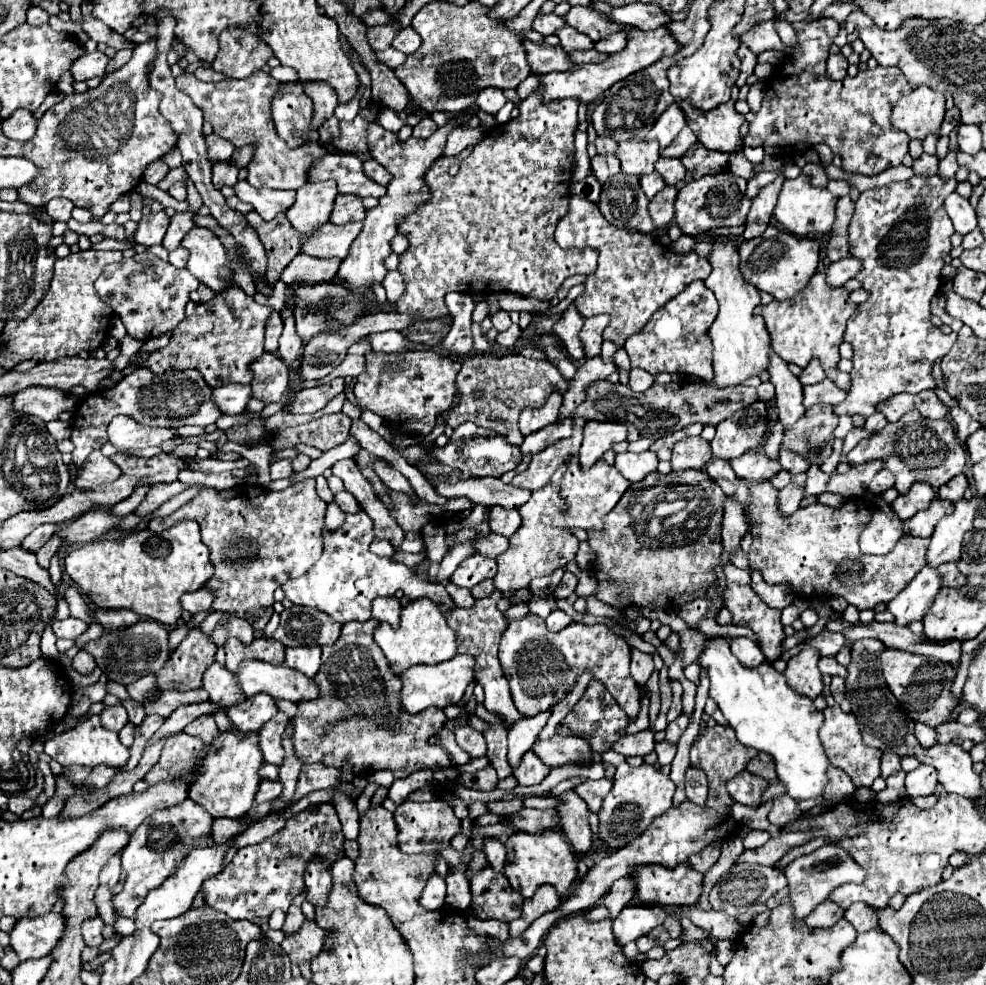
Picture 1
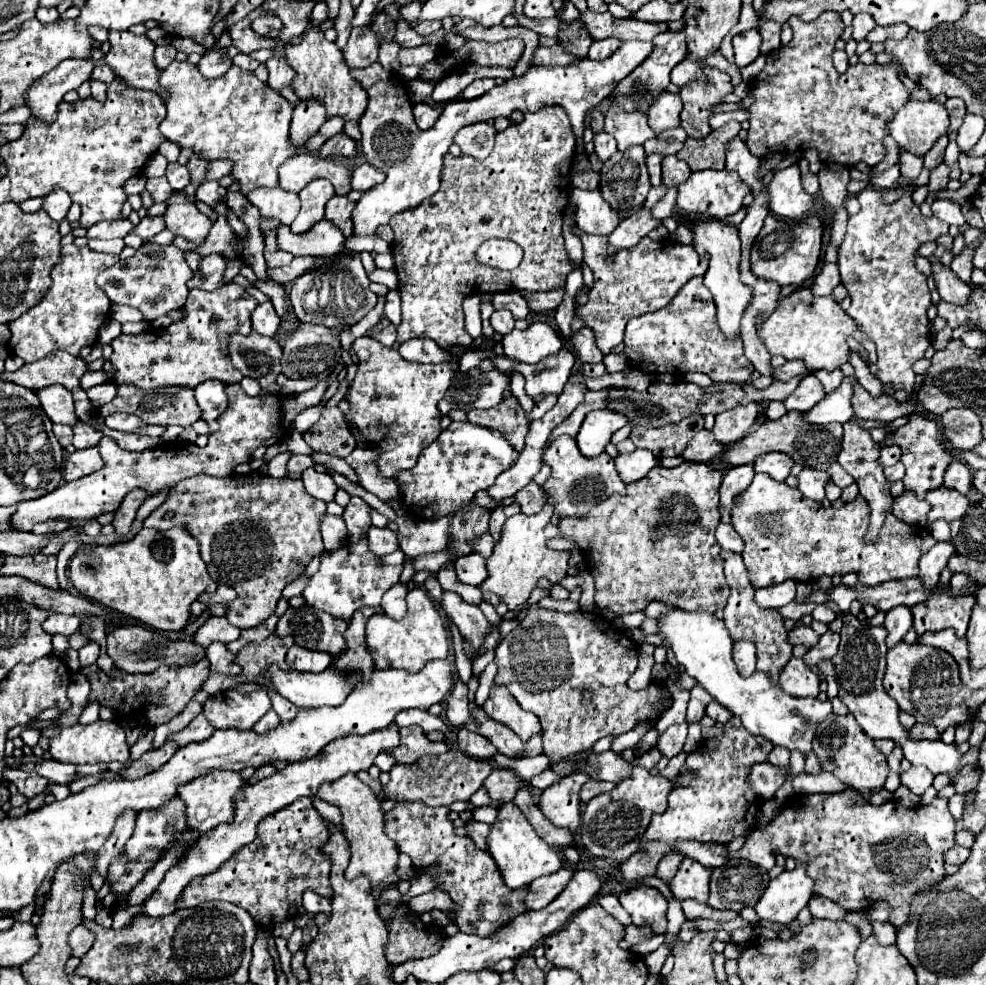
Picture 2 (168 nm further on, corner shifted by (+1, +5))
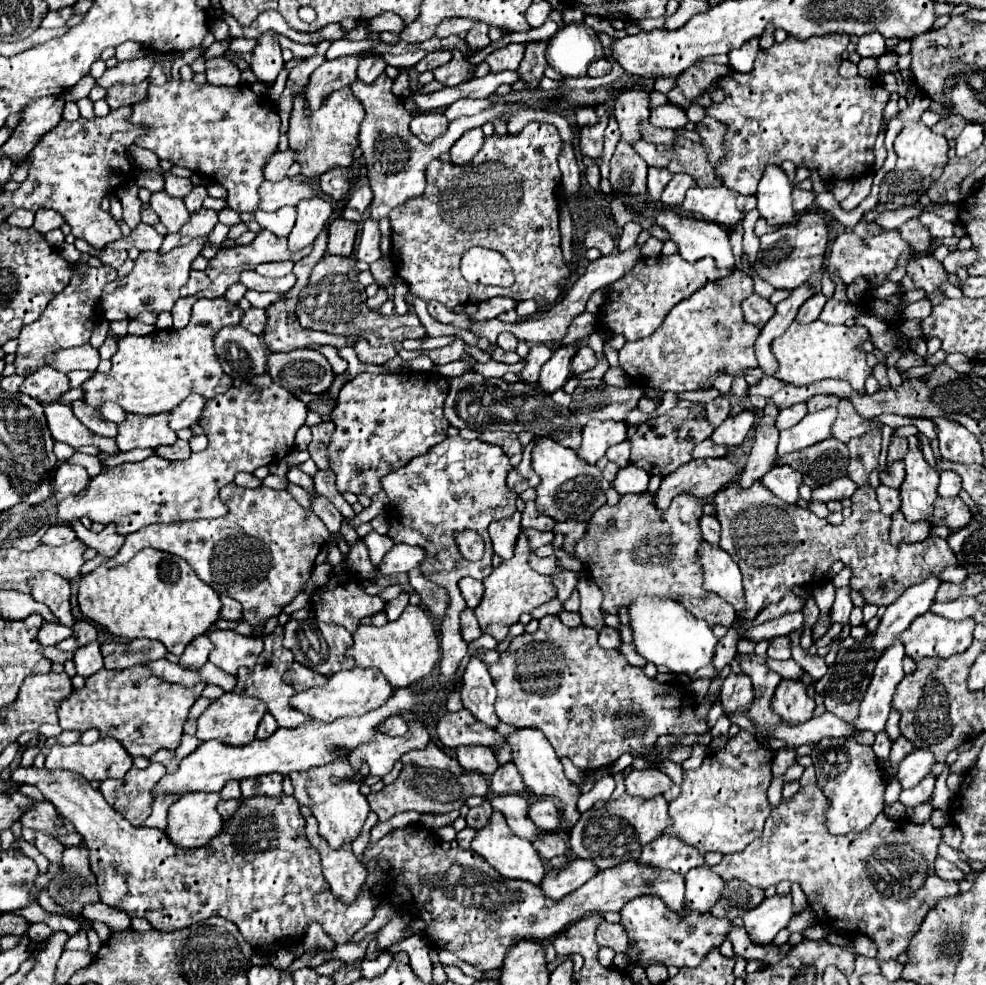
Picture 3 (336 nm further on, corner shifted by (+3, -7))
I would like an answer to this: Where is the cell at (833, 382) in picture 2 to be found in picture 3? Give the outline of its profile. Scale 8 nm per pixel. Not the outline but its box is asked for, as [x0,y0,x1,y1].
[807,396,839,412]

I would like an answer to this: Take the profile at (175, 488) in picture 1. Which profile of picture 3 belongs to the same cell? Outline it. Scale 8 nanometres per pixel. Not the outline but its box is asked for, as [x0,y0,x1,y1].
[71,520,125,558]

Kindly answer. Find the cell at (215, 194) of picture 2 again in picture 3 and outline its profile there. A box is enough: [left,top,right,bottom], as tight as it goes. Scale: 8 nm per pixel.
[159,208,217,254]

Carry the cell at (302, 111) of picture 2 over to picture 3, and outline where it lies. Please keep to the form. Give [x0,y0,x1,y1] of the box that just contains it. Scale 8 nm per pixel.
[265,150,295,182]

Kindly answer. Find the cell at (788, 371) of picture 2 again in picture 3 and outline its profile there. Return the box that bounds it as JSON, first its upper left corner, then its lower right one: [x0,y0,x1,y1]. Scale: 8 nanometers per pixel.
[747,378,783,398]

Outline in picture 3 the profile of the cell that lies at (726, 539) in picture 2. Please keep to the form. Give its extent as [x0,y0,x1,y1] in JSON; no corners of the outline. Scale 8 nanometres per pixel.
[699,516,719,544]

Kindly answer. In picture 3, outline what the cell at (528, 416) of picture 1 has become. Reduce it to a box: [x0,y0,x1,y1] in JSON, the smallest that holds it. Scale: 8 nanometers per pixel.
[539,342,579,394]

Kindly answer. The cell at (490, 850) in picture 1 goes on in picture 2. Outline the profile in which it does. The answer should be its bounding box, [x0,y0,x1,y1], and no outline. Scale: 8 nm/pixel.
[467,822,491,850]

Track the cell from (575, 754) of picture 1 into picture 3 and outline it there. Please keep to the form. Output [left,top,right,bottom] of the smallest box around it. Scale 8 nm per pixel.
[625,768,673,798]

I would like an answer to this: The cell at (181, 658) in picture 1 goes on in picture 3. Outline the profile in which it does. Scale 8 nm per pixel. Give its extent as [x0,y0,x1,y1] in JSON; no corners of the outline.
[59,664,203,758]

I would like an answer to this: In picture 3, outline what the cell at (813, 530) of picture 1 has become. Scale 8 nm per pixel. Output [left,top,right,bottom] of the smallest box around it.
[713,480,967,620]

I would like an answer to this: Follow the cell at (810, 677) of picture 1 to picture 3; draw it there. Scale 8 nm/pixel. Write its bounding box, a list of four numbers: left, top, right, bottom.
[771,680,815,724]

